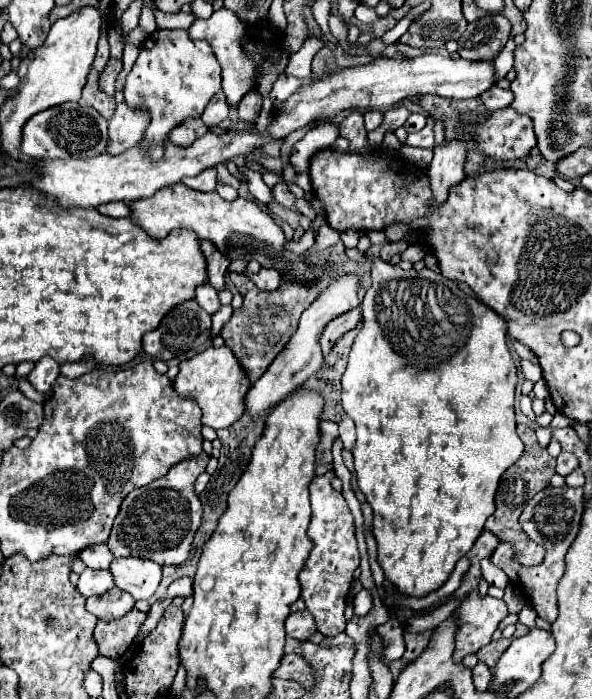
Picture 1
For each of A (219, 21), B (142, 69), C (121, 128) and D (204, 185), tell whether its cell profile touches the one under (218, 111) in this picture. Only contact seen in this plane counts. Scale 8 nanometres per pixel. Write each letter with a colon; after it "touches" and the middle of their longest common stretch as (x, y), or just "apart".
A: touches (225, 99)
B: touches (208, 103)
C: apart
D: apart

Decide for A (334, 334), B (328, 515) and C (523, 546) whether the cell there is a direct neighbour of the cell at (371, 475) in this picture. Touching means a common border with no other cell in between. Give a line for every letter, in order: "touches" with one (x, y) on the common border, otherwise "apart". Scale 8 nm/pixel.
A: touches (360, 314)
B: apart
C: touches (504, 473)

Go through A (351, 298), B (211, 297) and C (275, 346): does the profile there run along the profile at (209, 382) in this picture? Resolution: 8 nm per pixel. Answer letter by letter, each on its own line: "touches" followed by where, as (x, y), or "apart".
A: touches (244, 397)
B: apart
C: touches (239, 362)

